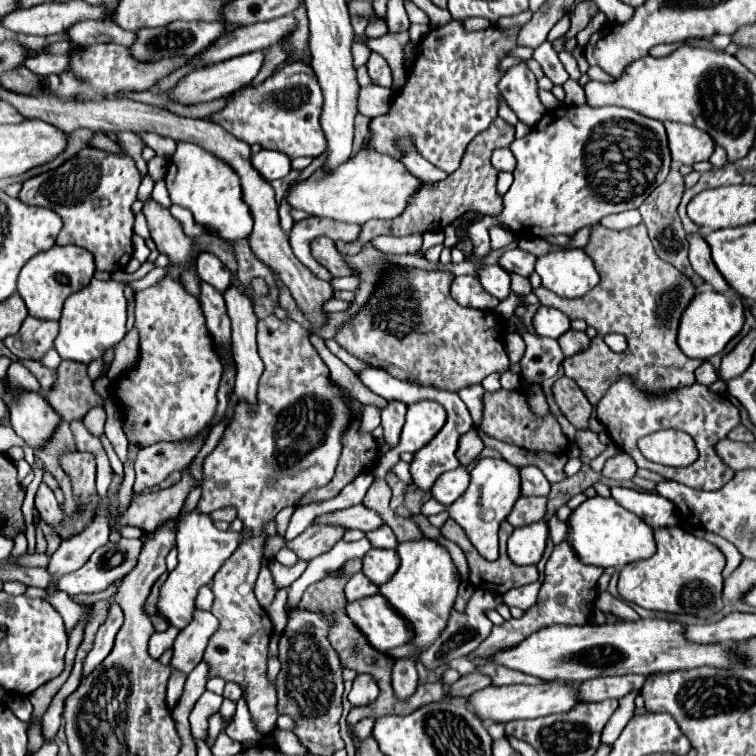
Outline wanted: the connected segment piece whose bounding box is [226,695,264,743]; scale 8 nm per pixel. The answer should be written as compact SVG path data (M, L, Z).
M244 695L240 697L238 705L236 705L236 715L234 715L234 721L226 727L226 735L234 741L262 741L264 737L256 731L252 719L250 719L250 713L248 713L248 707L246 707L246 699Z

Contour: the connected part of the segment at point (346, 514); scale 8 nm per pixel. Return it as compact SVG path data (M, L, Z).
M362 503L354 505L354 507L348 507L348 509L324 513L324 515L320 515L312 521L312 525L338 525L338 527L362 529L362 531L372 531L372 529L380 527L382 523L384 521L378 517L378 513L364 507Z

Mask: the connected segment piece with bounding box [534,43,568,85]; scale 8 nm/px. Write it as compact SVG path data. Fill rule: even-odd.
M542 43L538 47L538 51L534 51L534 59L542 65L544 75L554 83L554 85L562 85L564 81L568 81L568 73L564 69L564 65L560 63L556 51L552 49L550 43Z

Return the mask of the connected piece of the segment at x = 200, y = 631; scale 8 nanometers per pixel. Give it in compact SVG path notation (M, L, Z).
M194 611L194 619L184 627L172 647L170 667L188 675L200 661L208 643L208 637L218 629L218 619L210 611Z

